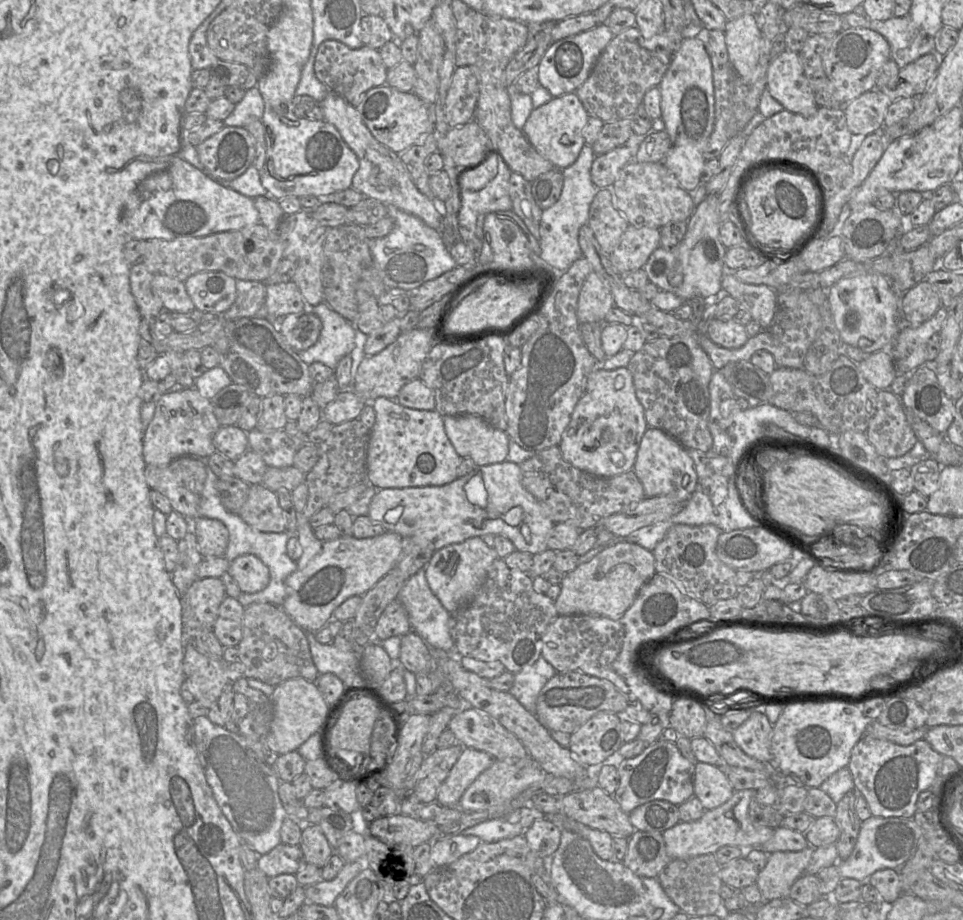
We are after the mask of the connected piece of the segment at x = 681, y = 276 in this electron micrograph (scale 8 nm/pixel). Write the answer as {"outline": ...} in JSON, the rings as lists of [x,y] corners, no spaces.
{"outline":[[[708,194],[688,219],[686,234],[679,245],[671,250],[660,246],[652,252],[643,267],[649,281],[685,301],[694,297],[715,296],[722,289],[721,280],[726,269],[724,257],[727,248],[720,241],[721,224],[718,194]]]}

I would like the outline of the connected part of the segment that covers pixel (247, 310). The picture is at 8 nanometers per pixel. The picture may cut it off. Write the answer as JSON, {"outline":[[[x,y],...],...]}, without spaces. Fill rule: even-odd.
{"outline":[[[236,280],[237,297],[232,306],[223,314],[227,321],[251,318],[263,307],[266,285],[261,281]]]}

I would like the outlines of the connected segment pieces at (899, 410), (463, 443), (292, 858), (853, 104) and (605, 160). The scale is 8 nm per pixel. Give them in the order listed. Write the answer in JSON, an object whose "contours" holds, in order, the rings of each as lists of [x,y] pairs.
{"contours":[[[[890,389],[878,391],[876,412],[865,434],[877,453],[886,459],[905,455],[918,441],[907,422],[901,398]]],[[[445,415],[445,432],[462,458],[471,458],[476,466],[506,461],[509,439],[506,431],[477,415]]],[[[279,843],[266,854],[259,855],[257,868],[268,878],[281,874],[295,875],[305,864],[299,845]]],[[[878,89],[865,92],[843,107],[852,134],[868,136],[881,131],[890,102]]],[[[626,144],[596,155],[591,167],[592,182],[598,189],[611,189],[622,168],[633,159],[634,147]]]]}

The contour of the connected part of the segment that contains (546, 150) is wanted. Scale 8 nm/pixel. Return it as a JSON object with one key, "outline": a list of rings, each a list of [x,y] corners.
{"outline":[[[575,92],[555,97],[548,103],[533,109],[522,131],[530,144],[555,168],[563,170],[572,165],[586,144],[583,130],[589,114]]]}

